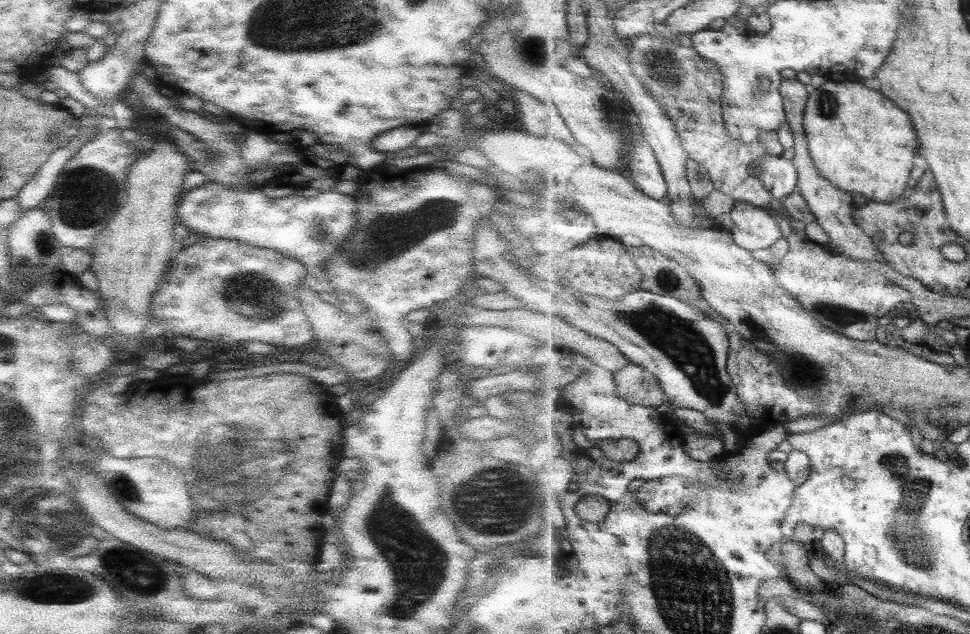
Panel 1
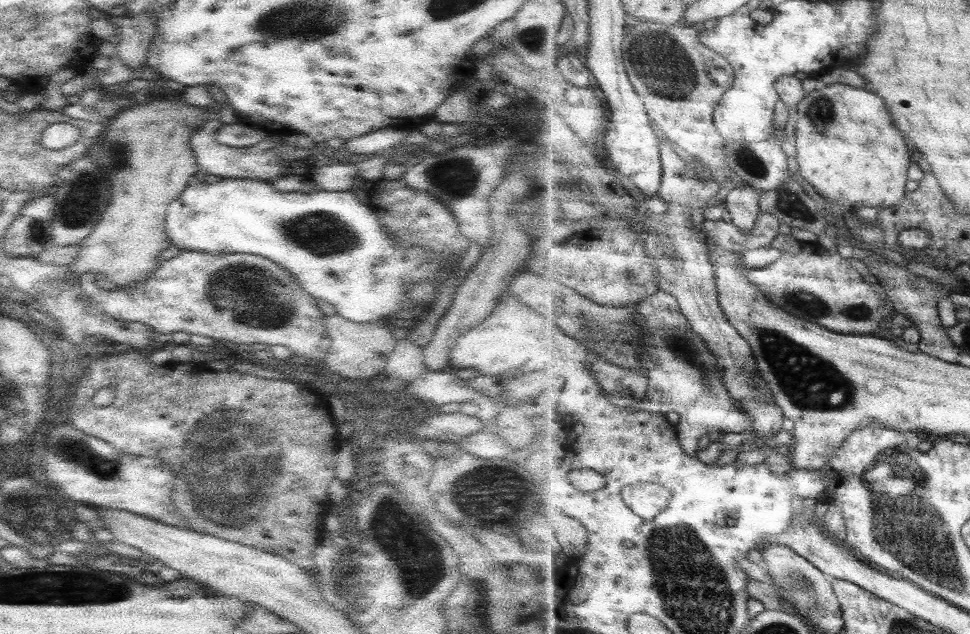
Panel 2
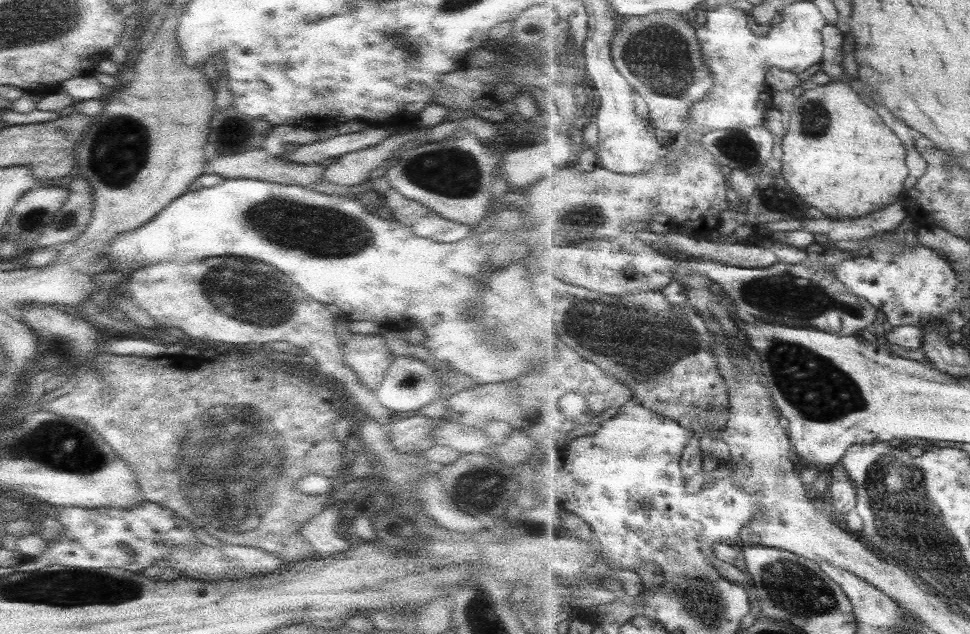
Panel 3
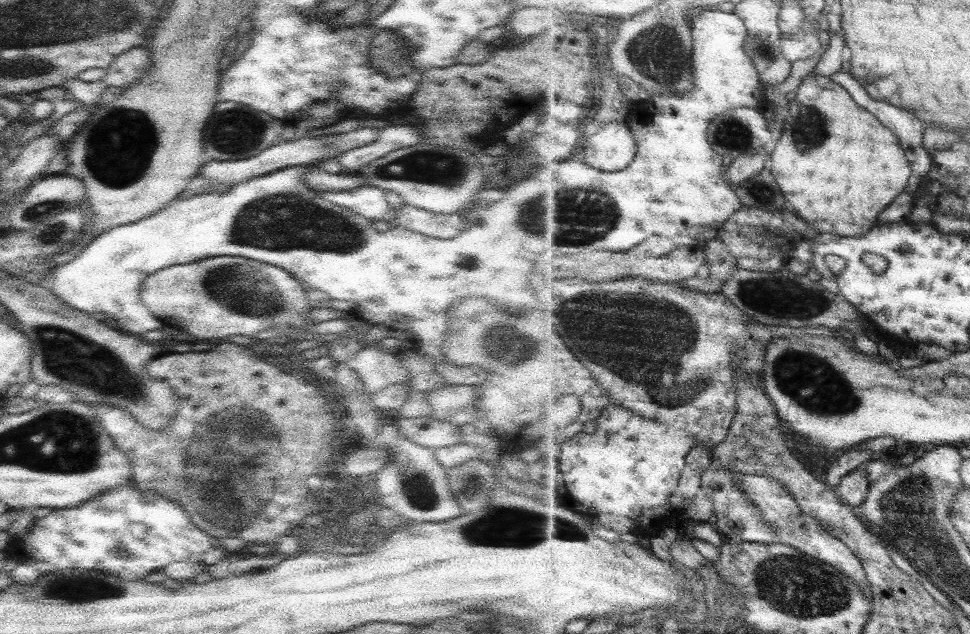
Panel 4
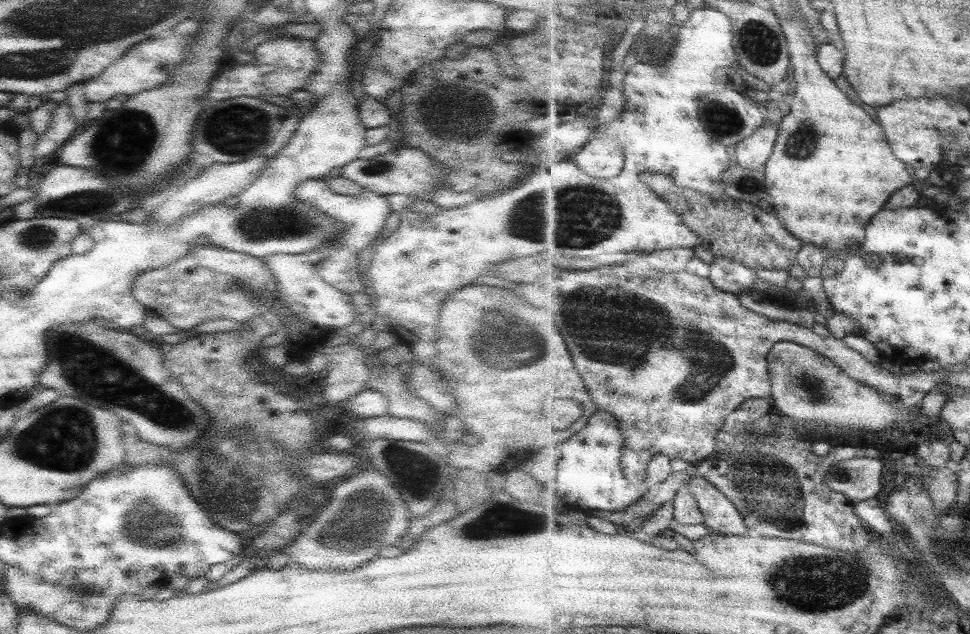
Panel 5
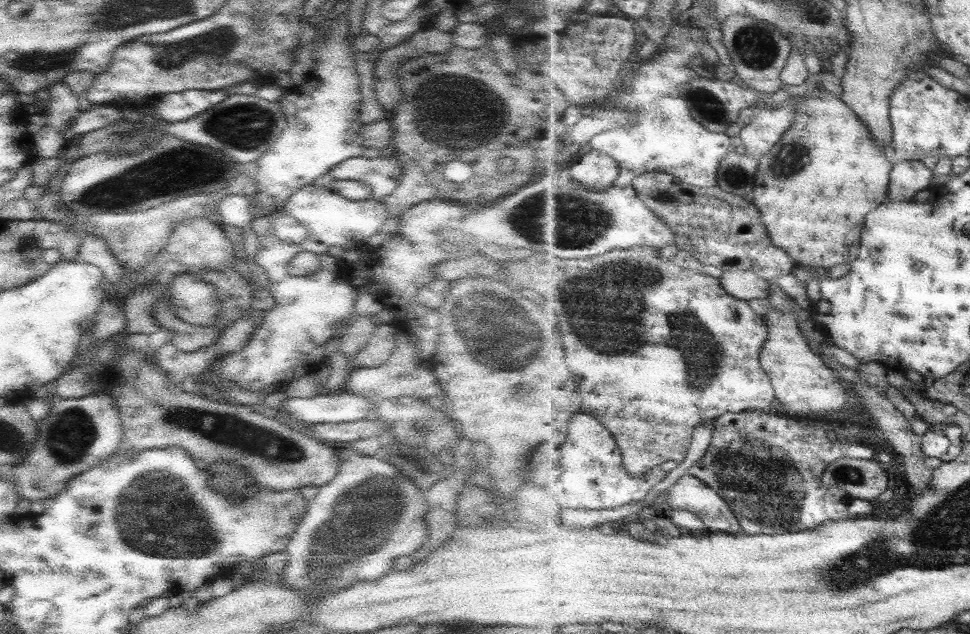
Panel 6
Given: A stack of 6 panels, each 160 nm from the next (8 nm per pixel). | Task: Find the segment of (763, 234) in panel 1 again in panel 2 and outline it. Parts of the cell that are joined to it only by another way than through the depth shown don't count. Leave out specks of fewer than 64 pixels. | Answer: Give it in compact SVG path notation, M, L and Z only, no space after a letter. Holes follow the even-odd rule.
M741 185L737 189L728 191L724 198L727 208L727 218L744 233L749 233L761 214L760 194L751 185Z

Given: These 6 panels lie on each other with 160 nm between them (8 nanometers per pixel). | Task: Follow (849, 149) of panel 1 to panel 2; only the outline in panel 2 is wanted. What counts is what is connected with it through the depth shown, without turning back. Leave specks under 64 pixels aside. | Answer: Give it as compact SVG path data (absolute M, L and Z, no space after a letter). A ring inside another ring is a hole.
M832 84L805 94L798 104L796 132L794 172L828 202L842 206L845 211L856 211L864 206L889 208L899 205L906 197L907 170L913 162L911 152L905 138L895 130L885 102L871 91L846 84Z

